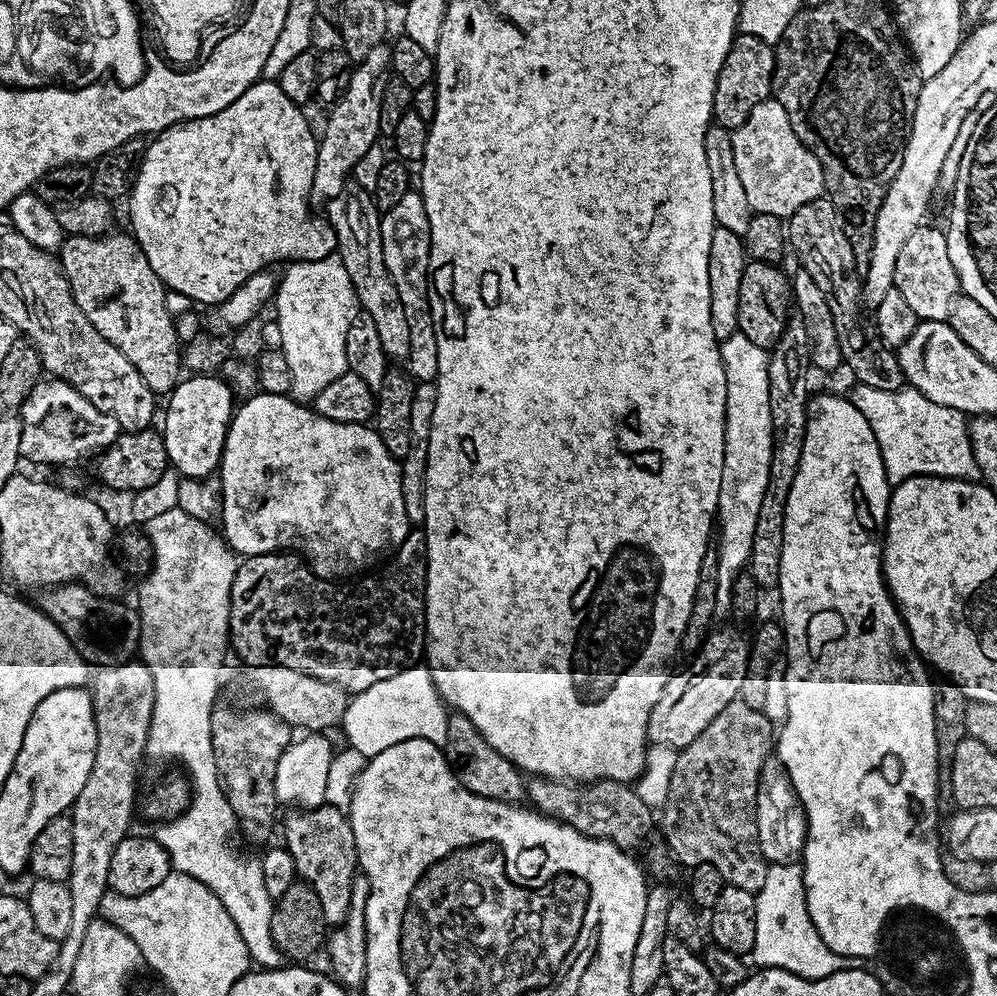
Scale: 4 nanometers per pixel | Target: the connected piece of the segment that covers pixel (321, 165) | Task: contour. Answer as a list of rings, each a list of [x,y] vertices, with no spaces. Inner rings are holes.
[[[387,43],[374,46],[366,58],[362,58],[353,67],[350,86],[346,86],[344,95],[331,105],[328,121],[324,124],[316,145],[316,165],[314,166],[314,182],[310,197],[313,205],[327,205],[328,201],[345,191],[348,175],[352,167],[367,154],[381,135],[380,111],[382,110],[382,94],[390,79],[392,66],[392,50]]]

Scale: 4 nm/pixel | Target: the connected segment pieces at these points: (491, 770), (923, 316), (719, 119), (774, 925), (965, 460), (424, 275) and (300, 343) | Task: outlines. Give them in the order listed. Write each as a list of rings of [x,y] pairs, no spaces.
[[[453,711],[449,715],[446,744],[442,747],[442,751],[466,790],[507,804],[519,805],[525,799],[526,780],[520,769],[502,754],[498,754],[498,750],[494,750],[494,746],[490,746],[486,738],[482,738],[482,734],[474,726],[474,722],[466,718],[466,714]]]
[[[922,226],[902,242],[902,251],[898,253],[898,263],[894,266],[894,287],[906,303],[914,309],[917,321],[947,320],[952,313],[952,305],[961,295],[960,279],[950,262],[948,238],[943,227],[928,228]]]
[[[740,32],[733,40],[726,54],[726,62],[722,62],[722,70],[718,74],[718,82],[714,86],[714,102],[712,118],[719,127],[735,130],[750,118],[750,110],[758,106],[758,102],[769,99],[773,95],[772,79],[776,54],[773,45],[762,42],[762,38],[754,38],[754,34]]]
[[[769,863],[766,886],[756,893],[756,929],[751,959],[756,959],[760,968],[785,968],[807,980],[826,978],[847,967],[861,967],[861,957],[840,956],[822,942],[822,934],[818,934],[806,906],[804,869],[799,863],[792,863]]]
[[[856,384],[850,392],[852,405],[862,410],[862,418],[870,422],[889,485],[901,484],[911,476],[945,476],[970,480],[977,475],[975,456],[965,413],[950,406],[930,402],[917,388],[905,386],[897,392],[874,390],[874,386]]]
[[[409,190],[395,206],[383,213],[380,218],[380,241],[382,242],[382,258],[386,258],[386,270],[390,278],[394,278],[394,286],[398,286],[398,298],[402,301],[402,311],[406,314],[406,323],[410,325],[410,354],[406,361],[407,371],[413,381],[435,381],[438,374],[438,338],[434,338],[434,318],[430,310],[430,222],[426,218],[426,206],[419,191]]]
[[[333,254],[321,260],[298,260],[287,265],[288,268],[278,280],[278,287],[274,297],[276,315],[274,321],[282,330],[282,346],[280,351],[286,358],[286,366],[290,366],[292,379],[293,400],[301,402],[315,401],[321,390],[330,386],[334,378],[349,371],[346,360],[346,332],[353,322],[360,316],[362,309],[354,286],[350,282],[350,274],[346,274],[346,266],[339,255]]]

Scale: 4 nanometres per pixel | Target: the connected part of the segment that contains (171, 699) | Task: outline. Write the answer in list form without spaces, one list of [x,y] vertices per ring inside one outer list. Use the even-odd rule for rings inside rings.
[[[179,506],[174,510],[166,510],[166,514],[157,514],[156,517],[150,518],[146,525],[146,535],[148,543],[152,545],[152,566],[148,569],[144,580],[140,584],[140,605],[138,611],[140,614],[140,651],[142,662],[150,670],[150,674],[154,678],[154,710],[152,711],[152,721],[150,722],[150,730],[148,731],[148,747],[146,749],[149,757],[153,756],[156,760],[177,760],[182,767],[185,768],[187,779],[190,781],[192,789],[192,799],[185,812],[181,812],[174,820],[163,821],[159,825],[160,828],[154,832],[154,839],[160,843],[166,850],[166,854],[172,860],[172,866],[175,871],[186,874],[192,878],[198,878],[198,882],[202,882],[210,889],[215,896],[222,902],[222,906],[226,906],[226,914],[230,914],[230,918],[234,918],[234,926],[238,926],[238,934],[242,934],[242,942],[246,942],[246,950],[248,951],[251,963],[259,966],[261,969],[279,968],[282,964],[282,957],[276,948],[276,943],[272,940],[270,934],[270,918],[272,917],[272,909],[274,902],[270,898],[270,894],[266,894],[266,882],[262,882],[262,870],[255,863],[247,864],[244,861],[242,853],[236,849],[236,844],[232,841],[232,835],[235,837],[238,832],[236,823],[236,815],[234,810],[230,810],[230,802],[226,802],[226,798],[220,789],[218,782],[218,774],[214,766],[214,750],[210,742],[210,718],[212,717],[213,708],[217,707],[218,700],[216,695],[220,692],[220,675],[224,672],[224,655],[229,655],[230,641],[228,638],[228,619],[230,618],[230,590],[234,586],[234,578],[238,567],[237,553],[228,547],[227,540],[219,531],[216,532],[211,523],[194,518],[190,514],[186,514]]]

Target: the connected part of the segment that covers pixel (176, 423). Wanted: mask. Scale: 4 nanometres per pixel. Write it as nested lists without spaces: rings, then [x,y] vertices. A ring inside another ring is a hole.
[[[192,374],[187,378],[181,379],[167,397],[168,409],[162,412],[164,445],[169,465],[181,477],[208,478],[222,464],[228,425],[234,415],[234,389],[216,374]]]

